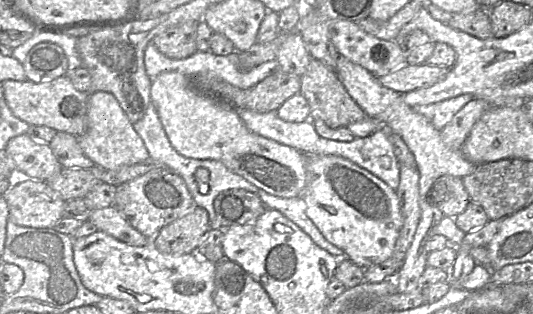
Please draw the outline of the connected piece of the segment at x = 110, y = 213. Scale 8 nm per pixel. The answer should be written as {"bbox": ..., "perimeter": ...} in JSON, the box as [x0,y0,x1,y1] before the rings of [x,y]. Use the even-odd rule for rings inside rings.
{"bbox":[86,204,150,246],"perimeter":[[[114,204],[109,207],[91,210],[86,218],[98,230],[104,231],[126,244],[144,246],[150,242],[149,238],[142,235],[126,220]]]}

